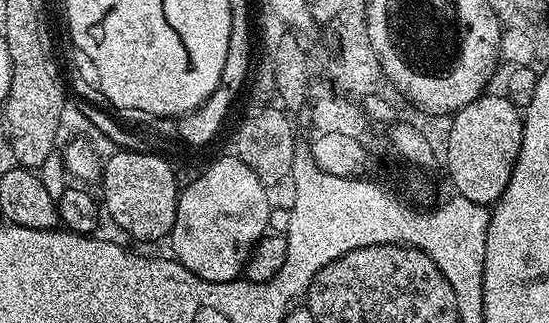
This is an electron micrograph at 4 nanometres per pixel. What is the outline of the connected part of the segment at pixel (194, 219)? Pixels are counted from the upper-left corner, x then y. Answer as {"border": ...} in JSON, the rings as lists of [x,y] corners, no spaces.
{"border":[[[235,155],[220,157],[208,170],[201,172],[190,187],[179,190],[176,199],[176,218],[170,234],[171,256],[203,281],[234,281],[243,274],[252,246],[265,236],[268,229],[269,190]]]}

